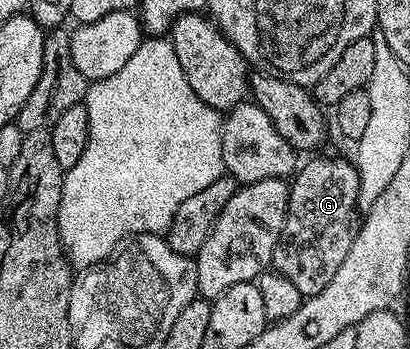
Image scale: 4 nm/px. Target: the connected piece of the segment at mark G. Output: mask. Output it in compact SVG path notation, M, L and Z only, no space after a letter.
M315 157L296 168L289 184L287 214L275 248L273 269L291 280L304 298L309 298L337 275L337 267L345 263L345 255L353 247L361 221L357 205L359 173L350 160Z

